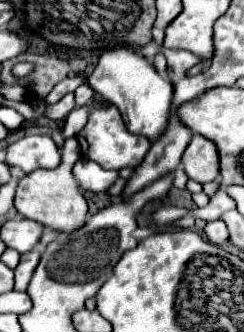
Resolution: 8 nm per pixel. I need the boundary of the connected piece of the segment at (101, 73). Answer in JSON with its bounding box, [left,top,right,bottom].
[87,45,174,141]

